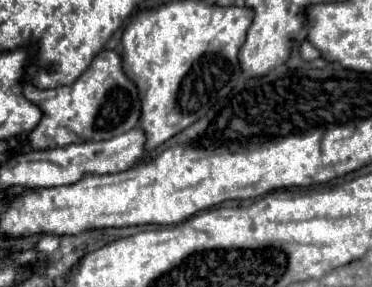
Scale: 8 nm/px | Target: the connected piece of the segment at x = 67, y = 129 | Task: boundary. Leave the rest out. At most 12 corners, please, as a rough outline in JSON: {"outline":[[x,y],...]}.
{"outline":[[103,49],[73,85],[23,95],[43,113],[31,149],[135,129],[137,87]]}

